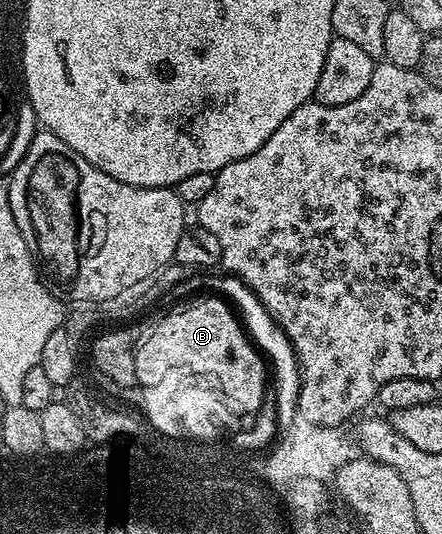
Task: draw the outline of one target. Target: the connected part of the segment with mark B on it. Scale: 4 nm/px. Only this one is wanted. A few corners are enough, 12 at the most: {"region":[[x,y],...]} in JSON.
{"region":[[224,298],[163,316],[137,344],[135,377],[173,363],[218,375],[256,416],[266,360]]}

